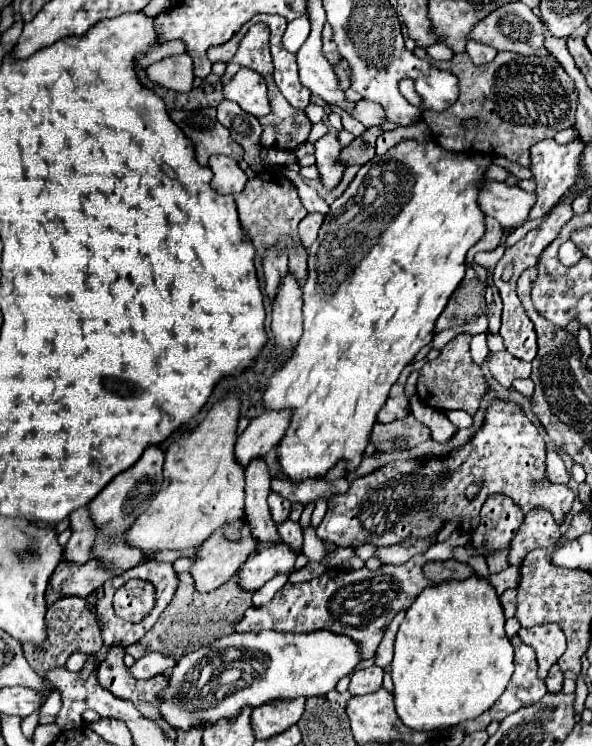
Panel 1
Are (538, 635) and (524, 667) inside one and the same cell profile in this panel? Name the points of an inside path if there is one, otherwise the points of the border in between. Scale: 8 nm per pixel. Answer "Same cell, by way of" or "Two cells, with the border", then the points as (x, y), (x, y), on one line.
Two cells, with the border (517, 635), (527, 646), (530, 646), (533, 650), (535, 650), (538, 662), (537, 676), (541, 680), (545, 681)

